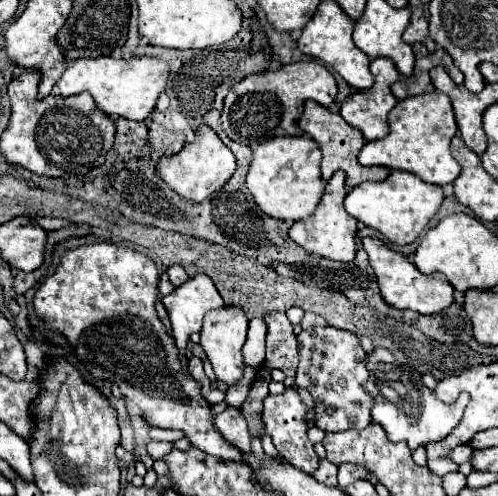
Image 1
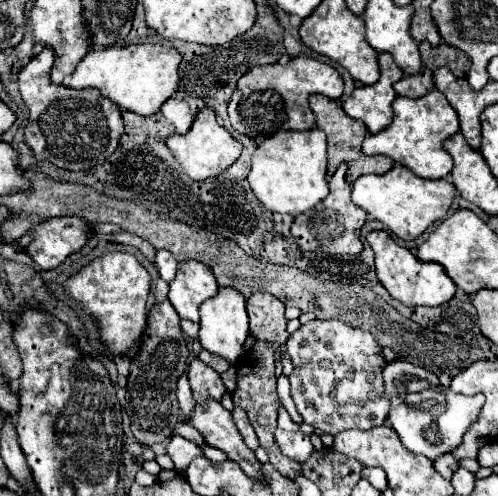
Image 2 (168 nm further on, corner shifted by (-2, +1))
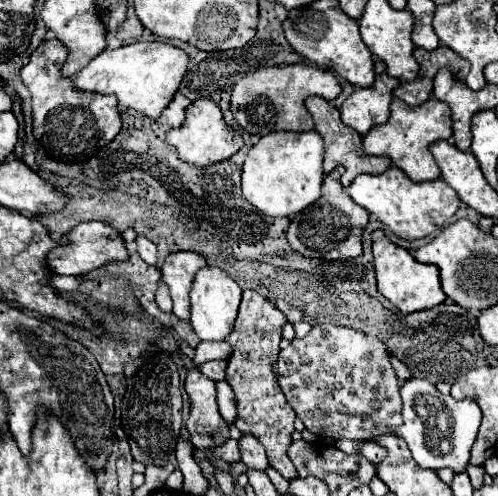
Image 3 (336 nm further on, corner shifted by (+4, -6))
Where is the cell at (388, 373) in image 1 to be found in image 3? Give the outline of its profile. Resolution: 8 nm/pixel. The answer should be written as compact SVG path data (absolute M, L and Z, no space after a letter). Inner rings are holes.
M408 379L400 385L402 395L402 419L404 423L398 427L396 435L400 435L408 449L412 451L414 461L422 469L442 469L450 467L456 473L462 473L470 459L472 443L476 441L476 433L482 421L480 407L474 399L456 401L450 395L442 395L436 385L428 379Z

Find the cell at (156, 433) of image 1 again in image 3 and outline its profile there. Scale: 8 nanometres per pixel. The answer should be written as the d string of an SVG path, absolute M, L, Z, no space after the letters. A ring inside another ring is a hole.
M228 439L224 445L220 447L212 447L212 449L206 449L206 455L208 459L222 459L222 461L240 461L240 451L238 451L238 443L236 439Z

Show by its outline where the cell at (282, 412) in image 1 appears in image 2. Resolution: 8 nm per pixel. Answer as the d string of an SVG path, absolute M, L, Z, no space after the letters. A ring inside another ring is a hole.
M276 430L276 442L280 446L280 450L290 456L292 460L308 460L310 452L312 452L312 444L310 444L310 436L306 436L304 432L286 432L286 430Z

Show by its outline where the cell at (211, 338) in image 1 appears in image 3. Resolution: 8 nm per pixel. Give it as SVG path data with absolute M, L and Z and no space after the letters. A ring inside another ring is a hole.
M204 267L196 273L194 287L190 291L192 299L192 327L202 341L226 341L234 329L234 321L240 305L240 287L218 267Z

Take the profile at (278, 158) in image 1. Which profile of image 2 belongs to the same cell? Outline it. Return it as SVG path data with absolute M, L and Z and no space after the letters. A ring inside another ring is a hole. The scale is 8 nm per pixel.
M310 128L304 132L276 132L274 136L266 138L252 156L248 182L256 198L272 212L298 216L314 208L328 196L326 134L320 128Z

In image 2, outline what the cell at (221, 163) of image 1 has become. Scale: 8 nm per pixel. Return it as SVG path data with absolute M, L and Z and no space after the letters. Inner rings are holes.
M208 106L198 112L194 124L190 126L190 130L186 134L168 136L166 144L178 156L180 164L184 164L184 170L188 172L188 176L192 180L206 180L210 176L218 176L220 172L224 172L224 168L228 168L232 162L236 162L242 152L242 144L238 140L234 140L224 126L218 124L216 112Z

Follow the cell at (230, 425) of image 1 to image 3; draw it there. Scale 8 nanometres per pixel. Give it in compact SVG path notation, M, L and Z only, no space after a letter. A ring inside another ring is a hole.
M244 433L244 435L238 439L238 447L240 447L242 463L244 463L246 467L260 469L260 471L264 471L264 469L268 467L266 451L264 451L264 447L258 443L258 439L254 439L254 435Z

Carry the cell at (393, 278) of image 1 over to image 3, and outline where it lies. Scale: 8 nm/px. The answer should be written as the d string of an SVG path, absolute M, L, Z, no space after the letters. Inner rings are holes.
M382 229L372 233L372 253L374 253L374 269L378 279L378 291L402 313L414 313L422 309L432 309L440 303L444 303L446 295L440 285L440 273L438 267L418 263L408 251L388 241Z

